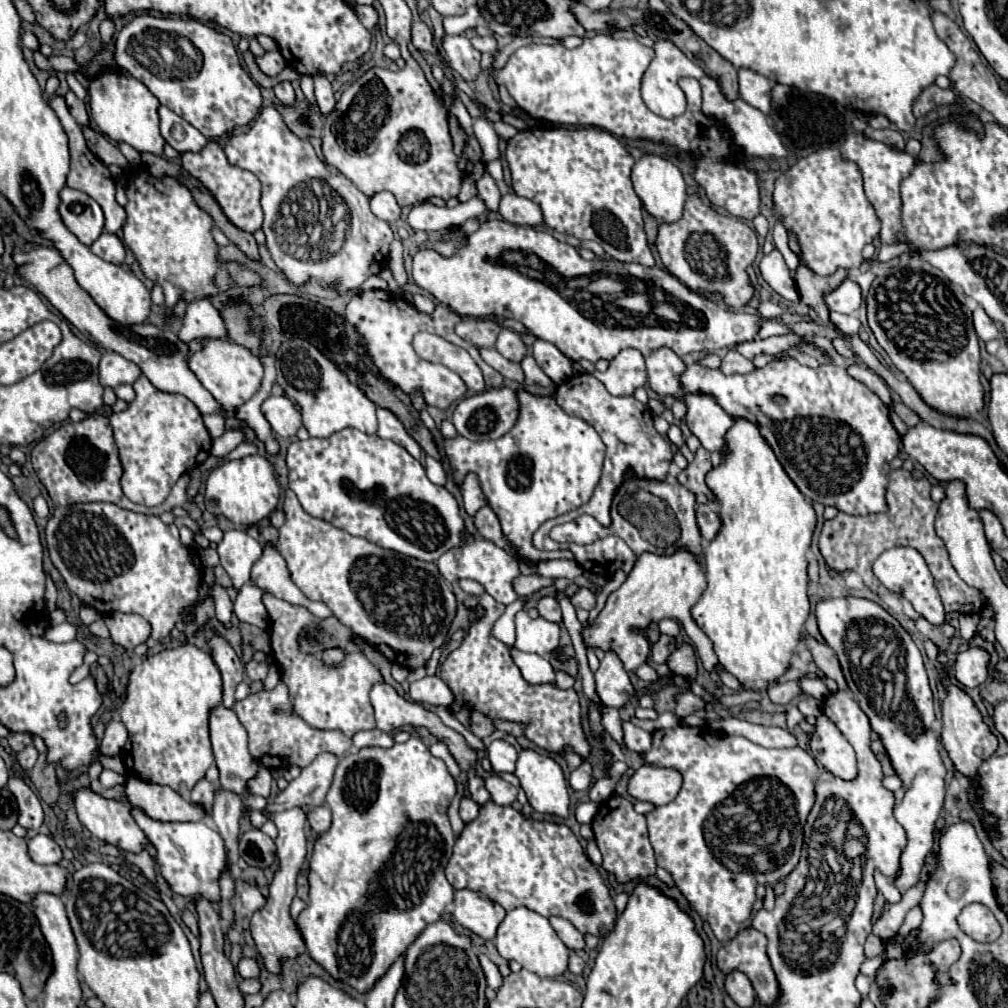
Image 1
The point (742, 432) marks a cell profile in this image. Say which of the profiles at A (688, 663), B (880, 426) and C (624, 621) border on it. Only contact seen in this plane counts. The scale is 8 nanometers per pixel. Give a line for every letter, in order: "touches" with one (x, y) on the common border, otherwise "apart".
A: apart
B: touches (776, 457)
C: touches (694, 620)

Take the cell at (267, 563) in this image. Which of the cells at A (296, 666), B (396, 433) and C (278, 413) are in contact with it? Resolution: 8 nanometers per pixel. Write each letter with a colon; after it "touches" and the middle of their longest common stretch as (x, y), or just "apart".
A: touches (292, 604)
B: apart
C: apart

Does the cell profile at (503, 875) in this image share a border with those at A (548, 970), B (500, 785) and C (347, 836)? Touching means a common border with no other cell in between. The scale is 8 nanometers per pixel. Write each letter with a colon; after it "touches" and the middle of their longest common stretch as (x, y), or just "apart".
A: touches (529, 909)
B: touches (501, 804)
C: touches (446, 867)

